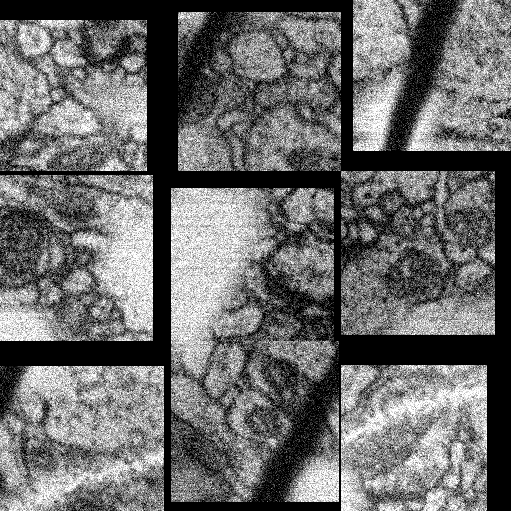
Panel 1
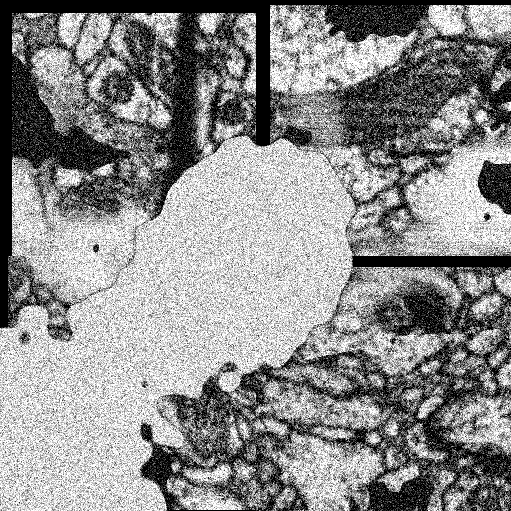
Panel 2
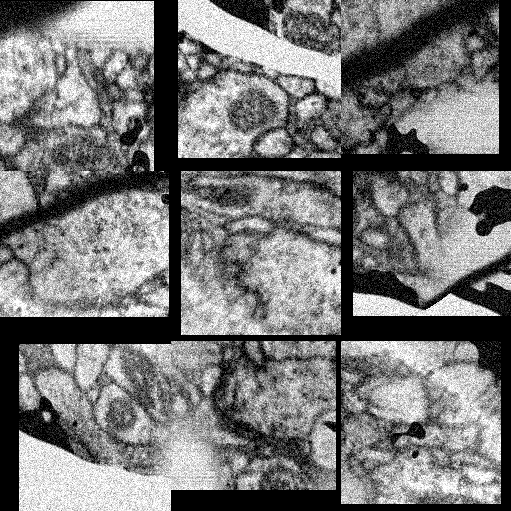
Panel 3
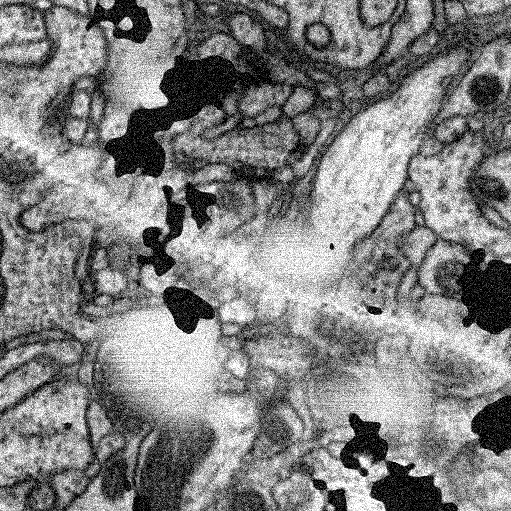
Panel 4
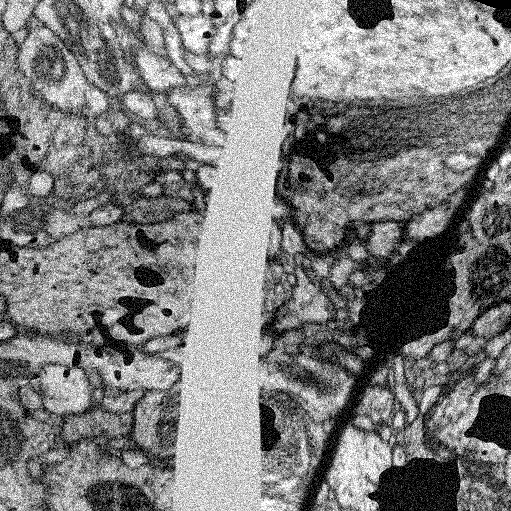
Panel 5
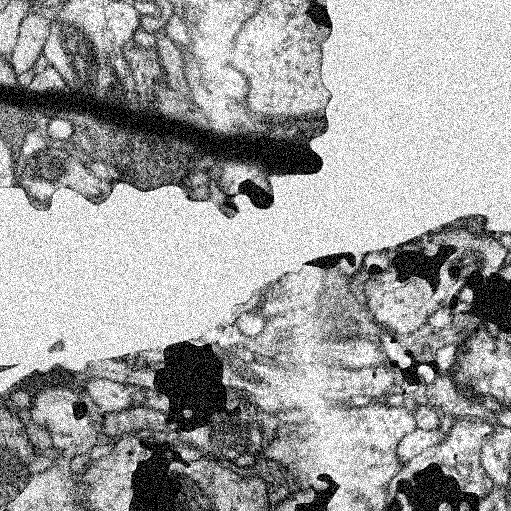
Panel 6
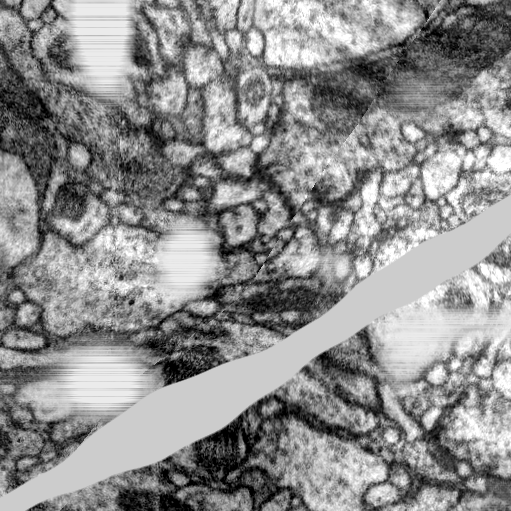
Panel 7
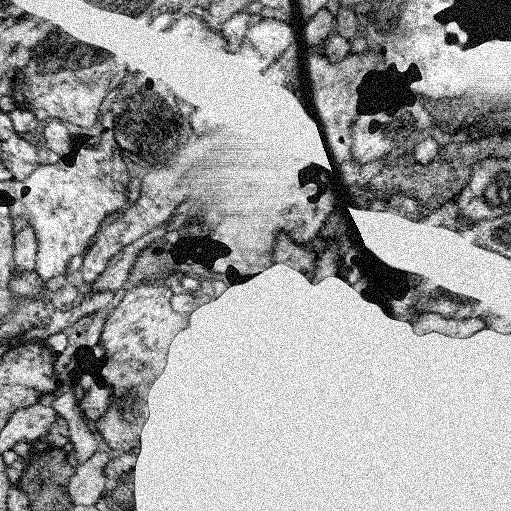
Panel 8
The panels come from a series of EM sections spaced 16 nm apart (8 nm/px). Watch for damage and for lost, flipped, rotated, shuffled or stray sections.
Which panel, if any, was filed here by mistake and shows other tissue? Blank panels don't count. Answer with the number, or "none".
4

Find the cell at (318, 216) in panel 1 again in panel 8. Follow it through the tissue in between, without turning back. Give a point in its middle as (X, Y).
(28, 423)

